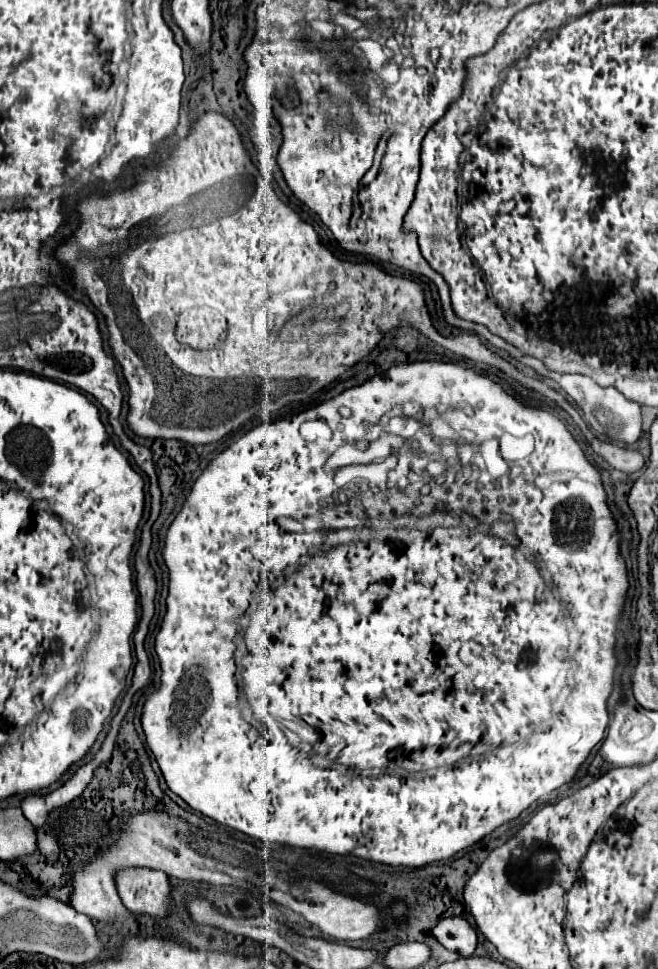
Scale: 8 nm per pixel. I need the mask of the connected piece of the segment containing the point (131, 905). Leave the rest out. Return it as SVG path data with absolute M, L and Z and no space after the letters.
M121 868L115 876L121 902L135 914L169 916L169 878L161 870Z

